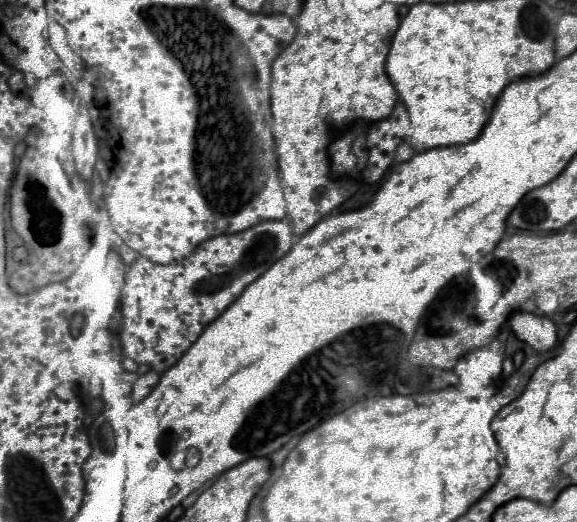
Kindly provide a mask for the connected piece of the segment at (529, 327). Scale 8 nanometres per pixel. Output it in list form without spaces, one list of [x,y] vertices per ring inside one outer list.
[[[515,313],[509,317],[507,325],[515,331],[515,335],[531,345],[535,351],[549,351],[557,345],[557,327],[547,317],[535,317],[531,313]]]

